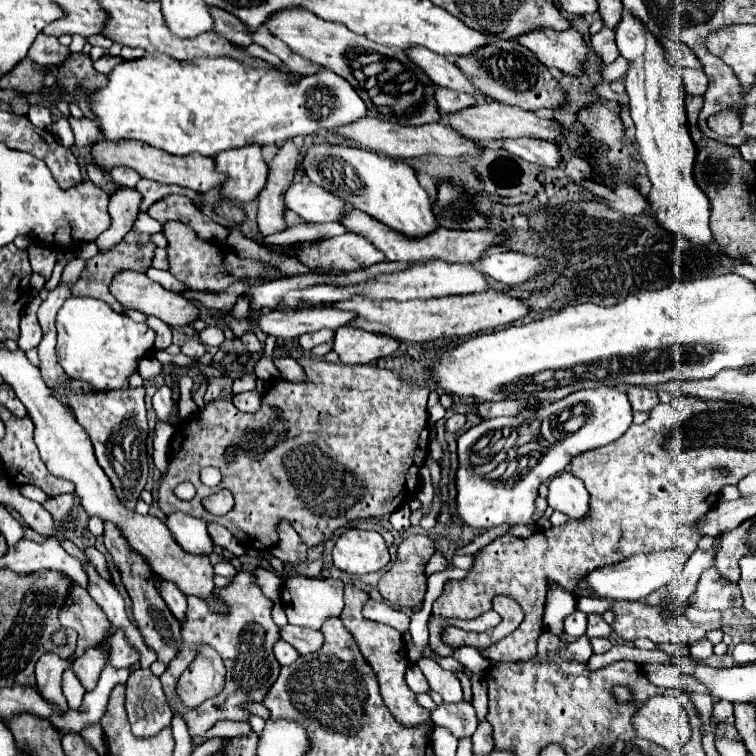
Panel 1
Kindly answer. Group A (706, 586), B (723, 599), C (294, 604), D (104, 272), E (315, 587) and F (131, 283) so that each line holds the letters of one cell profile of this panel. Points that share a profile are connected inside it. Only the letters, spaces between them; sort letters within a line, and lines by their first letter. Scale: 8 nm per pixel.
A B
C E
D
F

